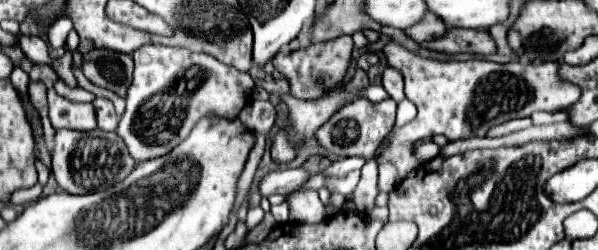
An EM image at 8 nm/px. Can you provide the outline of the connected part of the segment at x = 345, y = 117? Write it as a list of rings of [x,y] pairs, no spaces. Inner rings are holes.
[[[356,100],[356,102],[342,106],[338,112],[334,112],[334,116],[316,130],[314,138],[320,148],[330,150],[336,156],[370,158],[374,154],[374,150],[378,148],[378,144],[382,142],[382,138],[394,126],[394,118],[396,118],[396,102],[394,100],[384,100],[378,104],[368,102],[368,100]]]

